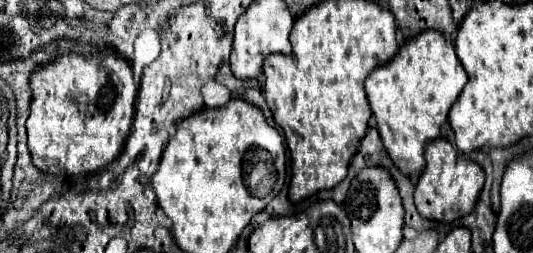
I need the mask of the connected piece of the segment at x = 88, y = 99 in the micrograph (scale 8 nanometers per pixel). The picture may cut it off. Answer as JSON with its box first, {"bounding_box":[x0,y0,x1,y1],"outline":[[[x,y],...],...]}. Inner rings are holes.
{"bounding_box":[27,52,137,176],"outline":[[[67,52],[53,62],[35,66],[29,76],[29,86],[33,94],[29,108],[31,114],[27,118],[29,152],[33,156],[33,164],[39,170],[67,176],[83,176],[103,170],[119,156],[131,130],[137,100],[137,84],[133,78],[131,64],[127,60],[121,60],[113,52],[93,56]]]}

